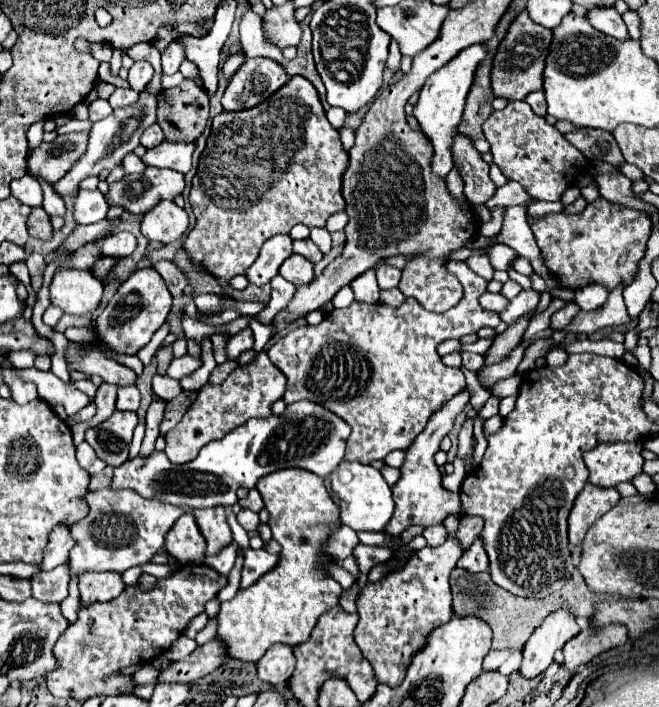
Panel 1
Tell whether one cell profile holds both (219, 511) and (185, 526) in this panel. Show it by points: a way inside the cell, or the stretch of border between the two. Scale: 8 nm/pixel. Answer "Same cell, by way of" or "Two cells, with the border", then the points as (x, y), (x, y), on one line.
Two cells, with the border (187, 510), (193, 513), (195, 522), (203, 538), (205, 538), (206, 556)

